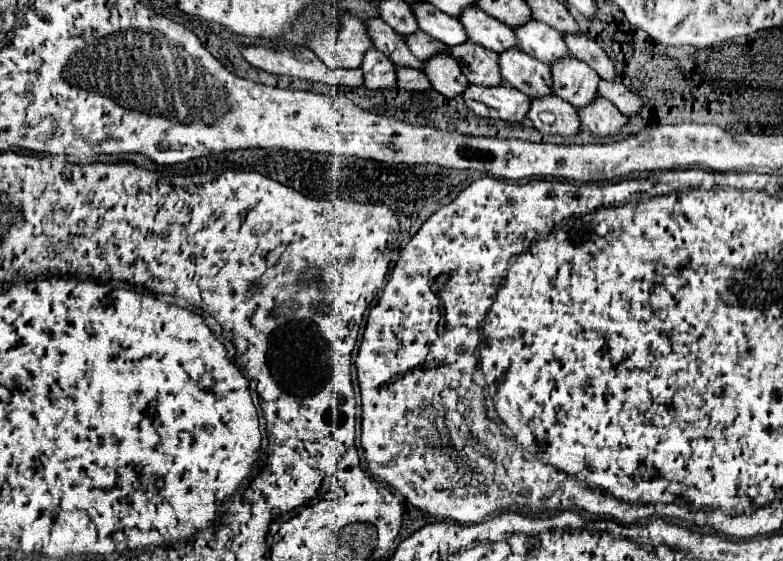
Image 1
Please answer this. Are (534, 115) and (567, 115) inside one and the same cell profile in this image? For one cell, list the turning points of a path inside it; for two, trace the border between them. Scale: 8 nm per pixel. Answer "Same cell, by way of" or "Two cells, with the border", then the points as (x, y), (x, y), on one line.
Same cell, by way of (538, 108), (561, 108)

